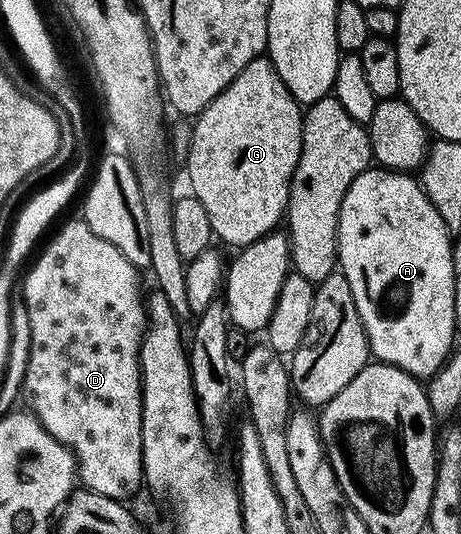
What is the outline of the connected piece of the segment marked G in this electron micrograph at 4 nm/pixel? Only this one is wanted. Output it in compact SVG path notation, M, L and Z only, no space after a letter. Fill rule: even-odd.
M266 55L252 59L197 115L190 150L186 153L186 177L190 180L189 192L204 203L204 211L208 211L212 231L219 242L222 240L233 247L251 245L283 224L292 175L302 150L303 116L303 106L284 87L284 79L280 79Z

